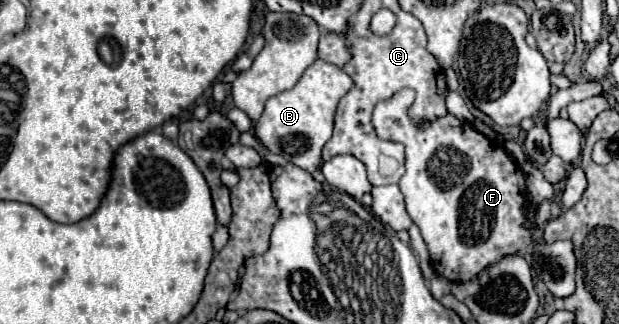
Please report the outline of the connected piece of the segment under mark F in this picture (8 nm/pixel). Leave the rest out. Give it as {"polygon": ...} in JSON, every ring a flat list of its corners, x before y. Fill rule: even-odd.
{"polygon":[[403,89,391,101,381,101,373,111,373,127,383,139,405,143,407,171,399,181,399,189,405,195,407,213,419,227,431,257,433,269,445,279,459,283,471,281,487,265,499,261,505,255,523,255,525,245,531,243,533,229,525,229,525,177,515,161,509,159,501,143,479,133,471,123,459,121,453,115,439,117,429,129,417,129,407,117,407,105,411,105,415,93]]}

